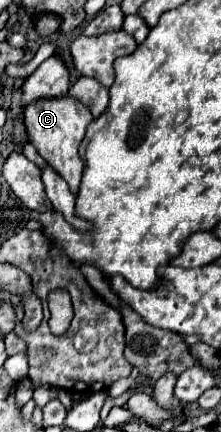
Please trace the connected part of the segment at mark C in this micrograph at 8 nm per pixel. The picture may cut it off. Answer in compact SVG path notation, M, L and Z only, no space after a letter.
M72 95L52 97L52 99L36 99L34 103L24 107L24 125L28 131L30 143L38 149L38 153L66 179L70 191L76 195L82 179L82 159L78 155L78 145L86 133L88 123L94 119L86 105L82 105Z

